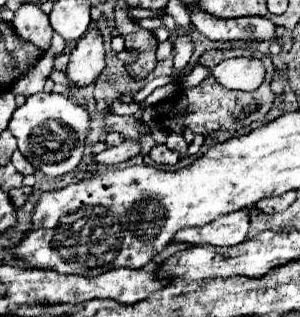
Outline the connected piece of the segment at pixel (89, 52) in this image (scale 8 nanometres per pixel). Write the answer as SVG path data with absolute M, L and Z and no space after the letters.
M88 30L70 52L66 78L70 86L86 88L100 76L104 66L106 58L104 58L102 36L98 30Z

